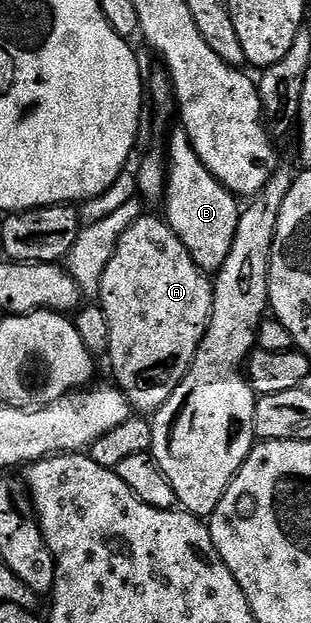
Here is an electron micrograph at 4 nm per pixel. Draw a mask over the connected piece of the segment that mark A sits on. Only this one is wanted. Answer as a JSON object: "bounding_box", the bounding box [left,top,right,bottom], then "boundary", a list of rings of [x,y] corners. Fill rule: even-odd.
{"bounding_box":[98,214,214,413],"boundary":[[[143,214],[120,238],[112,260],[104,270],[98,296],[100,306],[108,318],[108,361],[114,367],[113,383],[128,398],[135,413],[159,412],[164,402],[172,398],[176,386],[180,386],[188,374],[206,328],[210,325],[210,315],[214,309],[214,285],[211,277],[199,270],[184,242],[176,238],[161,215]]]}

